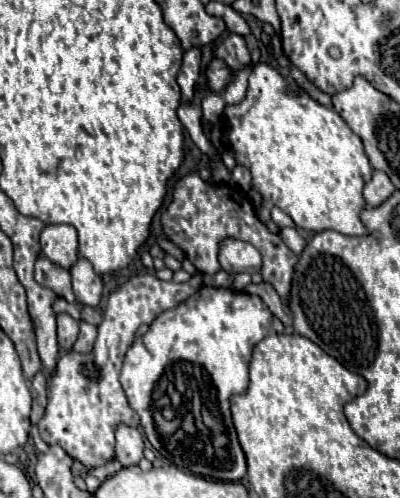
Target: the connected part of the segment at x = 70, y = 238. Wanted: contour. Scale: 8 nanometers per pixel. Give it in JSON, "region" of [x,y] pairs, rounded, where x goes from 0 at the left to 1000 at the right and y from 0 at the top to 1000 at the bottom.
{"region":[[[120,450],[100,470],[100,494],[110,514],[120,514],[120,522],[130,522],[135,530],[150,530],[155,538],[175,538],[180,522],[195,522],[195,470],[175,450]]]}

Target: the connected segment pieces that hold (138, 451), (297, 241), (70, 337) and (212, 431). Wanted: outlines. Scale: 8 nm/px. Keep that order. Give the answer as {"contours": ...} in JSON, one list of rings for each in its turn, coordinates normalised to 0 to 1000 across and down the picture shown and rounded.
{"contours":[[[[295,851],[290,855],[290,924],[305,936],[340,936],[360,908],[360,880],[345,859]]],[[[700,458],[700,478],[730,506],[750,506],[750,498],[760,498],[765,490],[765,482],[740,466],[740,458]]],[[[145,631],[140,635],[140,655],[145,655],[145,691],[150,691],[150,699],[175,703],[180,691],[190,687],[190,675],[195,675],[195,647],[170,631]]],[[[505,574],[440,618],[405,627],[375,651],[370,667],[335,683],[310,719],[300,771],[325,815],[345,827],[360,871],[385,904],[440,936],[510,960],[600,964],[615,952],[615,920],[575,839],[575,795],[610,787],[620,775],[620,723],[630,699],[670,671],[675,647],[680,627],[645,594],[575,578]]]]}

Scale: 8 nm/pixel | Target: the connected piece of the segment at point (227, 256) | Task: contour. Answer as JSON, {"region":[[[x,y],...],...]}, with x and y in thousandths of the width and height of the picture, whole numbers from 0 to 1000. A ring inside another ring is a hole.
{"region":[[[560,478],[550,490],[550,506],[545,506],[545,522],[555,542],[590,550],[590,546],[645,546],[655,534],[655,518],[650,506],[610,486],[610,482],[590,482],[590,478]]]}

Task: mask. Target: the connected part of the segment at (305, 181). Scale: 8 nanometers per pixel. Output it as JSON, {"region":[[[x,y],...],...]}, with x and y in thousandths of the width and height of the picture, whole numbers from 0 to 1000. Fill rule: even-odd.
{"region":[[[645,124],[620,157],[615,197],[600,209],[570,209],[560,233],[570,241],[570,285],[590,329],[625,341],[630,382],[650,386],[660,406],[695,414],[745,458],[770,466],[840,462],[865,474],[910,470],[910,450],[900,446],[900,422],[915,414],[905,373],[910,361],[930,353],[930,333],[910,309],[905,281],[835,217],[795,209],[760,177],[750,177],[725,153],[705,153],[680,129]]]}

